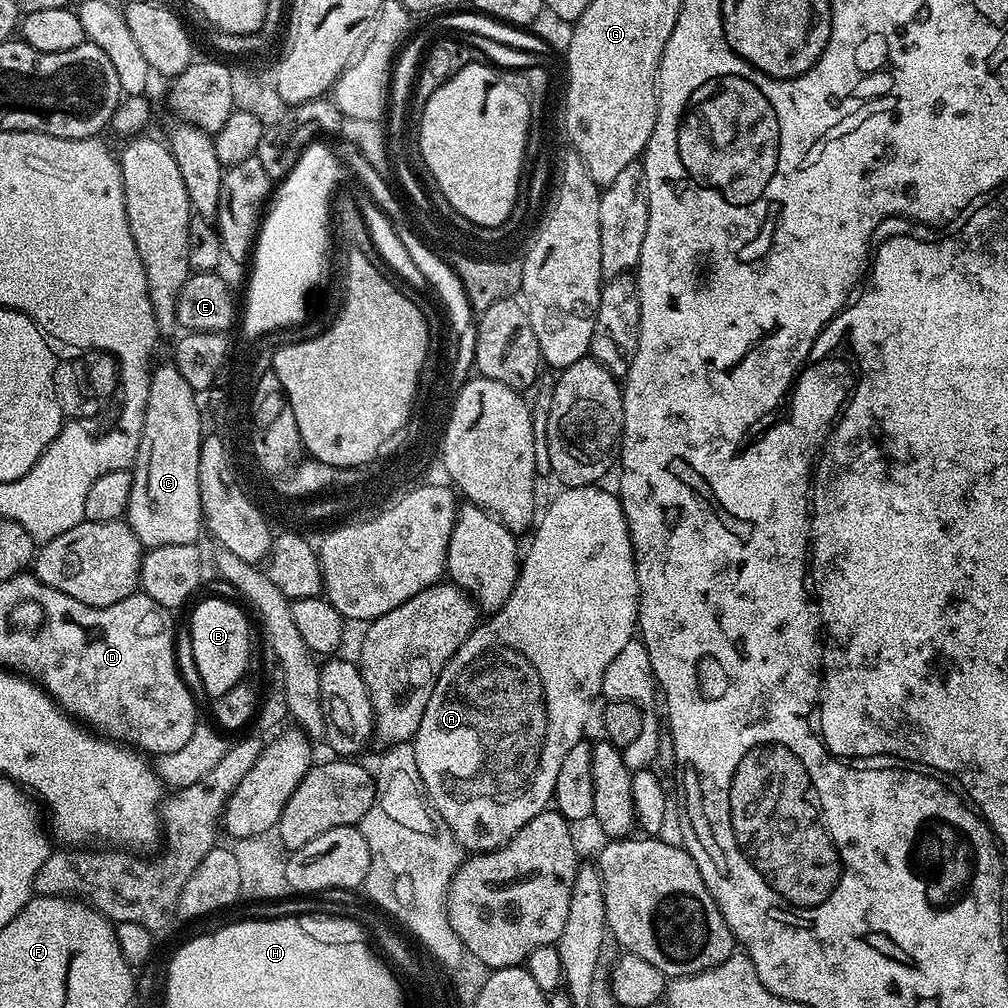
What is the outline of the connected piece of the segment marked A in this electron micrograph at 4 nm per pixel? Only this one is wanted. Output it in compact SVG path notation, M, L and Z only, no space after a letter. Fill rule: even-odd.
M587 484L577 488L564 488L549 502L548 509L539 513L538 523L531 533L532 541L528 544L528 552L526 548L523 553L520 573L510 598L506 598L504 605L485 619L488 620L485 624L484 621L477 623L466 642L462 642L460 649L448 659L447 666L436 679L430 702L426 702L426 714L422 714L422 722L411 741L418 762L418 774L424 783L425 792L428 793L428 799L437 816L443 818L465 853L493 852L496 848L501 848L518 830L522 830L522 826L530 822L530 818L545 811L553 803L562 758L566 758L570 746L581 743L583 736L580 735L583 734L584 723L592 712L592 703L596 696L598 700L601 695L602 674L606 674L606 666L610 666L610 661L625 648L626 642L630 642L637 635L640 591L636 577L636 559L632 553L632 539L628 533L628 523L619 495L615 491L607 492L600 487L604 486Z

